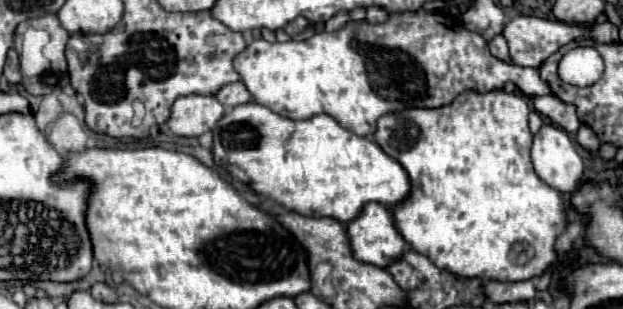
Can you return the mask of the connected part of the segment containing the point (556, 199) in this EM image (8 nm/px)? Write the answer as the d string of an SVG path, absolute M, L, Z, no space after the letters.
M466 91L450 105L438 109L404 109L402 113L390 113L378 119L376 143L384 153L402 163L412 183L410 197L392 211L396 227L410 247L434 261L436 267L484 281L526 281L544 275L550 267L568 271L578 265L580 255L576 251L560 255L554 247L556 237L568 225L566 201L556 189L544 185L532 167L528 113L530 109L520 95L506 91L484 95Z

